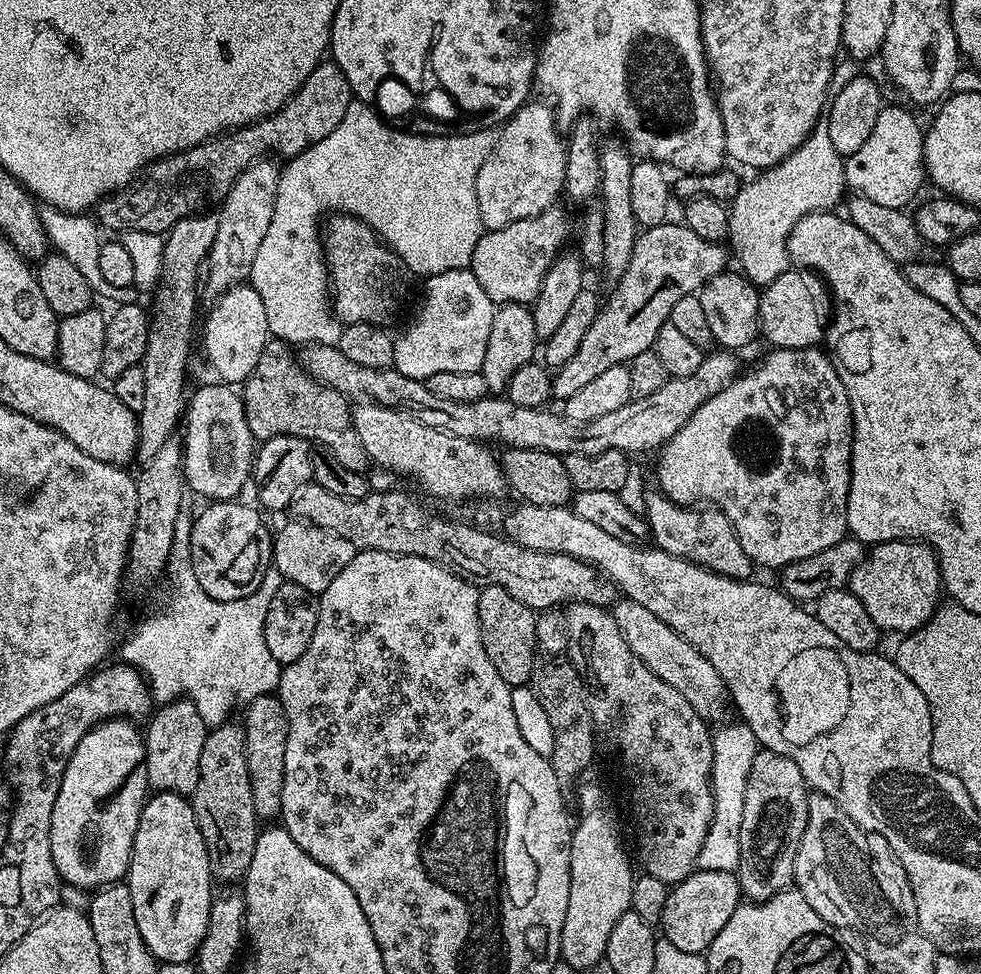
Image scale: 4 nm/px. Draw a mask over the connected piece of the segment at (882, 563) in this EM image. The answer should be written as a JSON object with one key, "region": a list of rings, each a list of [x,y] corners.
{"region":[[[885,540],[865,555],[847,587],[885,633],[917,632],[941,603],[940,563],[929,544],[921,544],[919,540]]]}

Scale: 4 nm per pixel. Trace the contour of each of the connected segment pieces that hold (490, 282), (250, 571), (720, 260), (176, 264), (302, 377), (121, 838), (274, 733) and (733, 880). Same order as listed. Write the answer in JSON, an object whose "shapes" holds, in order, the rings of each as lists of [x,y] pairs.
{"shapes":[[[[553,206],[537,216],[510,222],[510,226],[485,231],[474,248],[470,270],[482,282],[482,290],[486,290],[493,304],[528,306],[538,298],[542,280],[557,256],[565,251],[567,240],[568,216],[560,206]]],[[[236,500],[209,503],[208,509],[193,522],[192,533],[188,536],[188,552],[192,555],[190,570],[196,575],[198,586],[207,596],[222,602],[234,602],[254,594],[272,564],[273,533],[268,533],[263,518],[259,516],[261,513],[255,507],[252,509],[250,505],[240,503]]],[[[672,223],[643,229],[637,235],[630,262],[596,315],[594,326],[582,338],[582,346],[578,346],[574,358],[552,377],[552,395],[557,401],[574,398],[578,390],[598,378],[598,374],[610,370],[610,366],[627,365],[638,354],[649,351],[656,343],[658,330],[671,321],[676,303],[699,293],[707,280],[713,280],[729,267],[730,252],[723,243],[706,242],[706,238],[698,238],[683,223]]],[[[193,214],[191,216],[184,216],[176,222],[166,234],[164,242],[164,257],[162,258],[162,270],[160,271],[159,281],[154,289],[154,295],[151,297],[152,308],[150,307],[150,323],[148,325],[148,341],[146,342],[146,354],[142,361],[142,367],[146,374],[146,395],[142,401],[142,410],[138,414],[136,421],[136,429],[138,430],[138,438],[136,439],[136,454],[135,459],[141,465],[146,465],[150,462],[150,458],[154,458],[154,454],[158,454],[158,449],[166,442],[166,438],[172,436],[178,428],[182,420],[182,413],[186,408],[186,391],[184,392],[184,375],[188,372],[188,355],[192,352],[192,323],[196,320],[196,292],[198,296],[198,280],[196,284],[196,275],[201,275],[202,265],[205,263],[210,246],[214,242],[214,234],[218,234],[218,215],[210,214],[210,216],[200,216],[204,214]]],[[[269,339],[262,350],[262,358],[258,358],[258,366],[254,366],[250,378],[242,385],[242,395],[246,426],[250,426],[253,441],[297,436],[334,454],[334,458],[338,458],[338,462],[343,462],[349,470],[364,472],[369,467],[366,450],[358,440],[358,430],[354,430],[353,405],[349,397],[314,379],[285,341]]],[[[127,718],[105,720],[91,728],[70,754],[58,798],[54,798],[54,814],[50,818],[50,854],[54,858],[56,874],[64,884],[95,890],[127,877],[134,834],[150,792],[144,765],[144,738],[141,729],[136,727]]],[[[269,694],[254,698],[243,712],[246,766],[250,774],[254,810],[261,821],[272,822],[279,817],[282,806],[282,782],[286,770],[286,738],[288,737],[286,710],[282,706],[279,695]]],[[[705,868],[694,870],[669,891],[659,923],[663,939],[678,946],[678,950],[707,953],[710,942],[718,938],[722,926],[730,922],[730,914],[734,914],[741,903],[740,878],[736,872]]]]}

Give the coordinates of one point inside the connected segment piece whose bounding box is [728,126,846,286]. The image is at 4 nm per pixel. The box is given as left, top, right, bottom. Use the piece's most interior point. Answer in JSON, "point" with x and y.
{"point":[763,214]}

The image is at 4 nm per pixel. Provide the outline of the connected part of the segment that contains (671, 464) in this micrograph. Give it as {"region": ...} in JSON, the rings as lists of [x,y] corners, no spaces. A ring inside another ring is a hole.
{"region":[[[823,347],[814,348],[772,348],[769,356],[765,358],[760,365],[756,364],[752,369],[745,371],[735,380],[727,385],[723,391],[714,394],[714,398],[708,400],[702,406],[698,406],[698,410],[688,419],[686,426],[682,426],[682,430],[678,430],[678,434],[674,434],[674,438],[670,438],[665,442],[663,448],[659,449],[658,456],[660,461],[656,464],[656,480],[659,491],[670,497],[676,504],[685,506],[695,505],[697,502],[707,502],[709,505],[715,506],[726,514],[726,518],[730,518],[730,522],[734,526],[734,530],[738,534],[738,538],[742,542],[742,550],[746,550],[746,554],[750,554],[753,565],[764,568],[776,568],[775,570],[783,570],[790,562],[798,562],[802,558],[810,558],[810,554],[818,554],[818,550],[826,550],[829,546],[834,546],[838,541],[845,539],[849,535],[848,519],[846,518],[846,506],[848,505],[848,495],[850,494],[850,478],[852,477],[852,411],[850,410],[850,398],[846,394],[846,386],[842,386],[842,378],[836,372],[836,366],[832,363],[832,357]]]}

